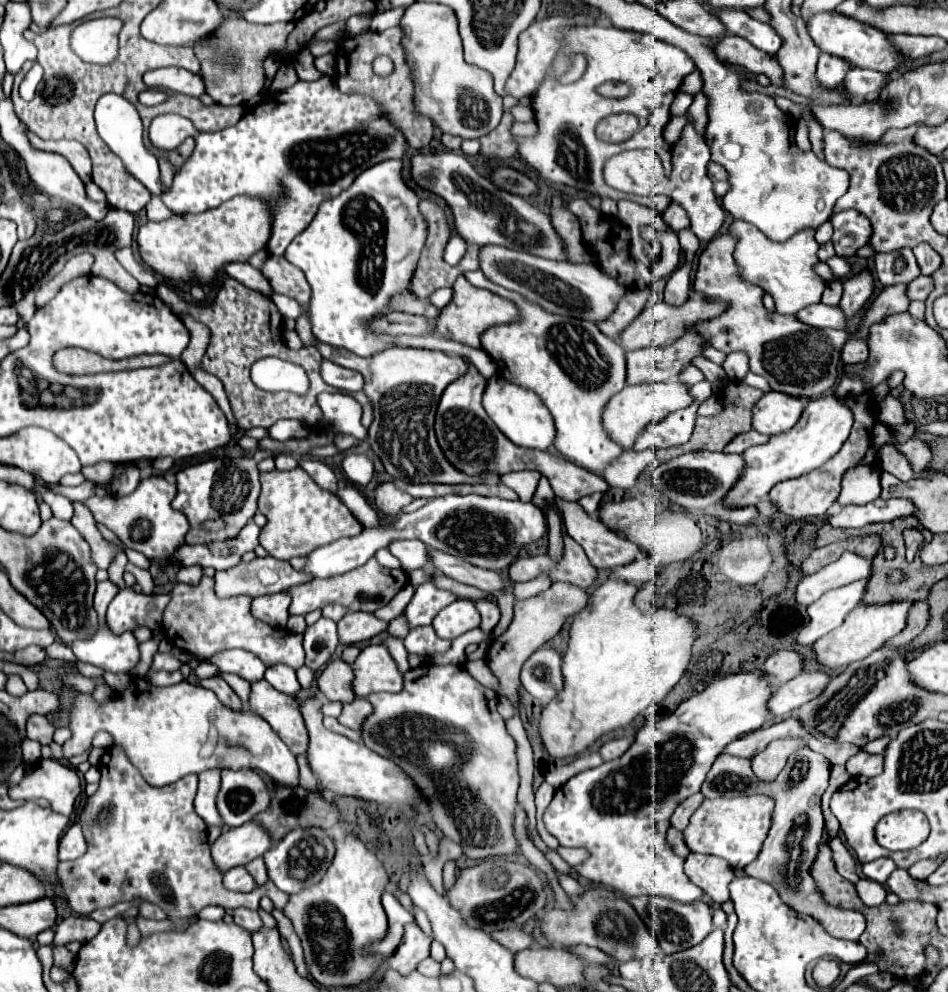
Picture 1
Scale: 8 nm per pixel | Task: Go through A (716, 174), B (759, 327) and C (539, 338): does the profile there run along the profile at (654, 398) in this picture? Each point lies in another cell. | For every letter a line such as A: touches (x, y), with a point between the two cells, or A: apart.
A: apart
B: apart
C: touches (603, 423)

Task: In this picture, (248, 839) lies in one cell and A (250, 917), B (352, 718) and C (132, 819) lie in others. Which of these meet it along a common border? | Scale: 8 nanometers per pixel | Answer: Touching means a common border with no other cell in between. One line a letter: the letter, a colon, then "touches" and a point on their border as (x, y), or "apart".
A: apart
B: apart
C: touches (213, 860)

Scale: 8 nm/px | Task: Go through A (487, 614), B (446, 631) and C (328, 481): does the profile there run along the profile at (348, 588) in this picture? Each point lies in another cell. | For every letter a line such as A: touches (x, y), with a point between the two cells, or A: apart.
A: apart
B: apart
C: apart

